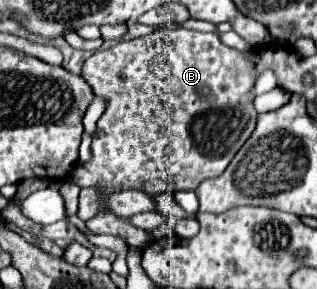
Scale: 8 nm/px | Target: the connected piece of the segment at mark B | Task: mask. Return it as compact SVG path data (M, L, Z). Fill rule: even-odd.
M161 27L145 37L121 41L105 51L95 51L85 59L81 75L107 105L97 121L97 133L93 135L93 159L87 165L79 163L69 181L79 187L93 187L103 195L123 189L139 189L149 195L193 191L203 179L217 177L227 169L229 161L255 127L251 95L253 53L251 49L235 51L225 47L215 33Z

